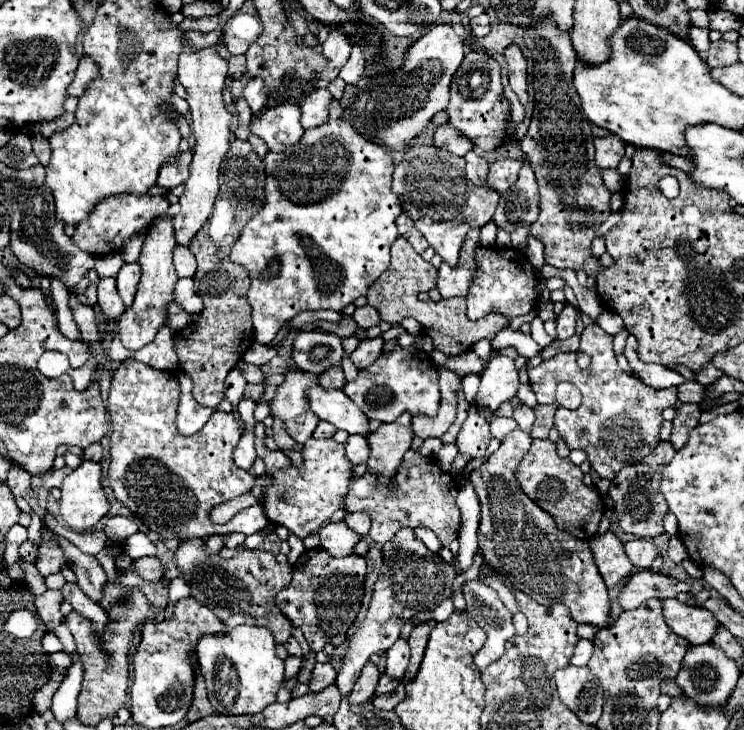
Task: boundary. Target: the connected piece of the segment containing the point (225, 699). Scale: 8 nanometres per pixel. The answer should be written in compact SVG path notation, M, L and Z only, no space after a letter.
M240 624L230 632L224 632L224 636L200 638L200 644L196 644L196 656L208 686L208 700L218 714L256 714L262 712L268 704L276 702L276 692L280 690L280 684L284 680L284 662L276 656L274 646L276 642L272 640L268 628L250 624Z

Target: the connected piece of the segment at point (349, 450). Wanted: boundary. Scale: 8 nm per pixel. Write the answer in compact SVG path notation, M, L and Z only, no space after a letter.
M348 436L348 440L344 442L344 450L352 464L364 464L368 460L368 452L370 452L364 436Z

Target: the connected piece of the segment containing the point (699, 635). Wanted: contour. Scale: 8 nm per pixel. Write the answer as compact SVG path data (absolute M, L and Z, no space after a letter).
M676 598L662 600L662 612L670 630L688 640L692 646L708 642L718 626L718 620L712 612L694 604L684 604Z

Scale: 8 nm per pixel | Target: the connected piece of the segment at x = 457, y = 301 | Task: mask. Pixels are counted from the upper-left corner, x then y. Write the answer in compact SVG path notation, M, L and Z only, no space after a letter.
M448 298L448 300L440 300L440 302L420 302L420 320L418 320L424 328L424 332L428 336L432 336L434 340L434 346L444 352L446 356L452 356L452 354L462 354L462 352L468 352L474 342L478 342L480 338L488 338L492 340L494 334L504 328L504 324L508 322L506 316L502 314L488 314L484 316L484 320L468 320L466 316L466 300L464 298Z

